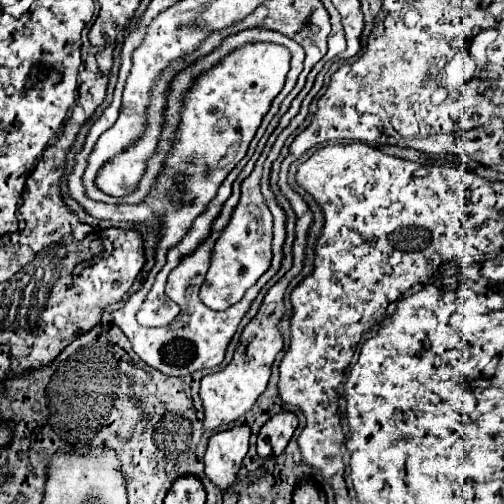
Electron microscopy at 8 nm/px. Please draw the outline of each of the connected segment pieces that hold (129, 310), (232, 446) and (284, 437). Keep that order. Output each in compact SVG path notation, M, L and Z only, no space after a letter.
M264 164L264 176L262 176L262 194L264 194L264 200L266 200L266 206L270 208L272 216L274 216L274 240L272 240L272 262L270 262L270 268L260 276L260 280L244 294L244 300L236 302L234 306L226 308L226 310L212 310L204 304L194 304L194 312L180 312L180 316L176 318L176 324L170 328L170 326L164 326L164 328L146 328L146 326L140 326L138 320L136 320L136 312L140 310L142 302L144 302L144 296L150 292L150 286L158 274L158 262L154 264L154 268L150 270L146 282L142 284L142 288L132 294L128 298L128 302L116 310L112 316L114 316L114 322L122 328L122 332L126 334L126 338L132 342L132 348L134 352L152 368L160 370L162 374L168 374L168 376L188 376L196 370L204 370L204 368L214 368L218 366L222 360L224 360L224 352L228 348L228 342L232 340L242 316L248 312L250 308L250 302L258 296L260 288L278 272L280 268L280 262L282 262L282 244L284 244L284 238L286 238L286 232L284 232L284 220L286 220L286 214L284 210L274 202L274 196L270 192L270 168L268 164Z
M242 424L224 432L216 432L208 440L208 448L204 454L204 472L216 488L228 490L236 482L238 470L248 452L248 438L250 428Z
M280 412L270 418L258 432L258 456L260 458L276 458L284 452L288 440L292 438L298 426L298 418L290 412Z

